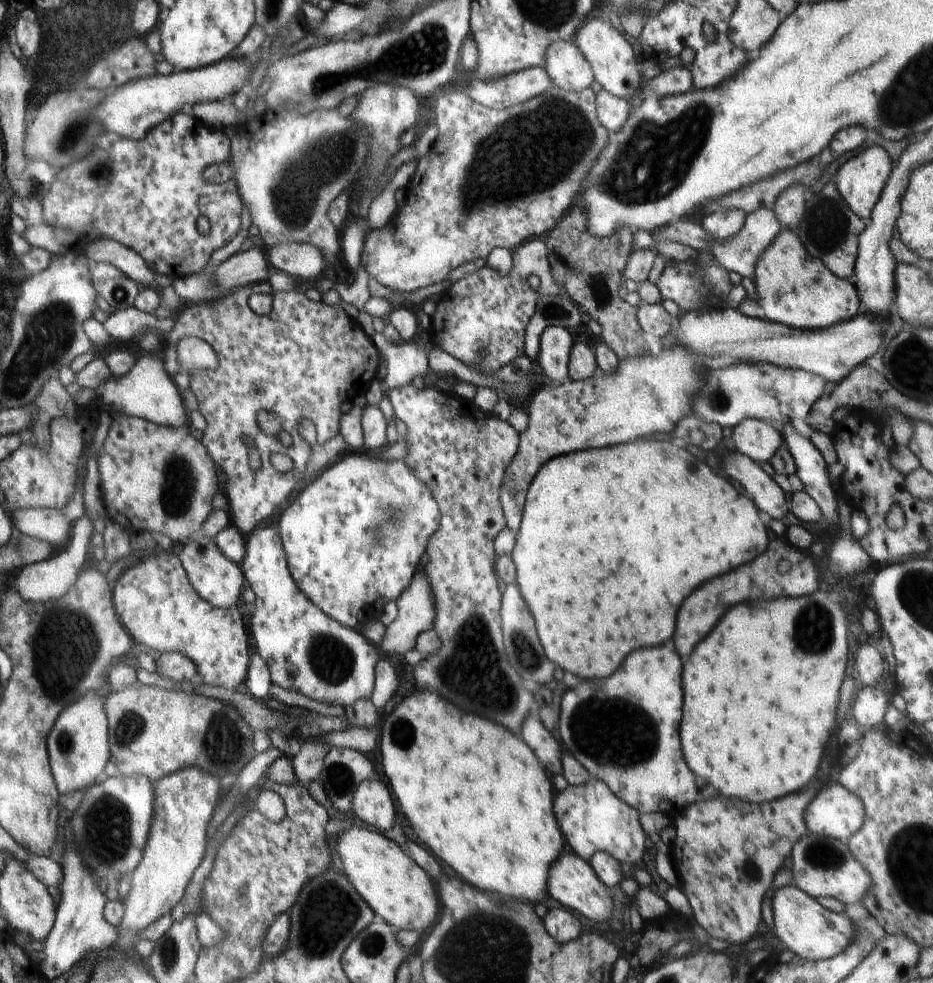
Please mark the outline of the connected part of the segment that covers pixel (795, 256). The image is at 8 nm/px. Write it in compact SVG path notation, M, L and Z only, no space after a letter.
M781 228L781 234L766 246L754 272L756 299L766 319L796 330L824 329L832 324L852 320L860 310L855 285L838 278L818 258L808 253L795 230Z

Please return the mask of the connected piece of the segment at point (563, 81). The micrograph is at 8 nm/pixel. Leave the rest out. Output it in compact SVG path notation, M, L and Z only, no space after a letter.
M552 42L544 54L544 70L555 86L568 92L582 92L592 86L594 73L576 44Z

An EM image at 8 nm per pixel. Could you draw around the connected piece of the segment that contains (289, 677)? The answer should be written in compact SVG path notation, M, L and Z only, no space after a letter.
M274 528L256 529L246 537L246 542L246 554L240 567L245 582L251 586L255 594L251 628L256 648L268 665L273 684L278 684L284 690L298 692L317 702L338 704L344 708L352 706L356 700L371 700L376 680L376 664L380 658L372 642L358 630L336 622L306 598L288 570L282 541Z

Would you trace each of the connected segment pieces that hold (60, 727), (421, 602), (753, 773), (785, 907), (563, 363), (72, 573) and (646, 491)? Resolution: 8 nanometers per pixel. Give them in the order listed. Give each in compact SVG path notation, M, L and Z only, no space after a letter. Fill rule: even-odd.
M93 692L63 709L48 733L47 749L50 751L51 770L54 772L59 794L74 793L90 786L98 778L98 774L102 775L110 760L108 722L102 701L96 700L96 697L97 693Z
M417 570L410 586L397 598L398 615L396 619L386 627L386 634L379 642L380 648L386 652L396 654L406 654L406 652L416 648L416 639L421 632L432 630L434 620L436 620L436 602L432 594L432 586L428 578Z
M820 590L798 598L776 598L766 604L732 606L684 664L680 740L688 768L720 794L752 804L798 792L818 776L834 730L840 684L846 674L848 621L853 620L844 606Z
M795 884L776 888L771 893L774 931L784 948L804 960L823 961L840 954L854 938L852 919L820 905L814 897L802 892Z
M548 326L540 336L538 360L544 374L554 382L569 377L568 362L573 345L569 332L561 326Z
M88 512L84 513L78 520L74 520L71 524L70 530L72 533L69 535L68 546L66 550L50 558L50 560L44 560L44 562L38 562L38 564L30 564L30 566L24 566L14 582L14 588L26 598L26 600L50 600L50 598L56 598L60 594L64 594L66 590L70 590L72 585L76 582L78 574L82 572L82 569L86 568L86 556L88 556L88 542L91 540L93 533L93 525L88 517Z
M636 440L630 444L580 450L572 454L562 454L560 458L552 458L540 467L532 480L523 509L521 525L518 534L515 535L515 545L510 554L516 567L516 583L520 594L534 614L538 638L544 646L546 656L562 670L586 680L608 678L620 668L620 662L624 662L624 658L640 646L664 644L674 634L678 610L684 598L688 598L688 594L692 594L702 582L714 576L722 576L728 570L750 562L756 554L764 552L769 543L767 525L760 520L760 510L751 498L742 496L724 476L714 474L702 460L696 460L696 456L692 456L688 450L674 448L672 442L658 440ZM726 530L730 530L732 538L736 538L736 548L728 546L730 536L726 536Z

